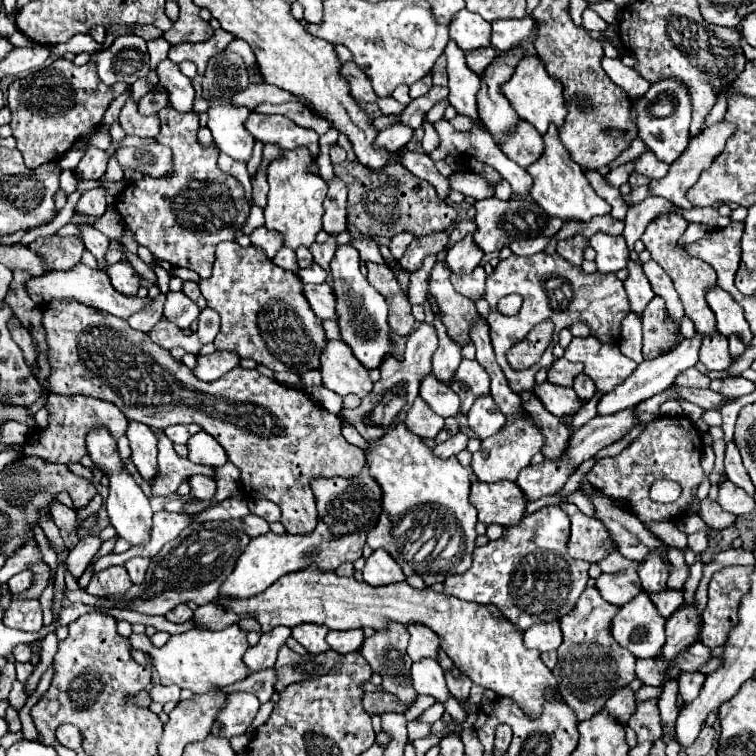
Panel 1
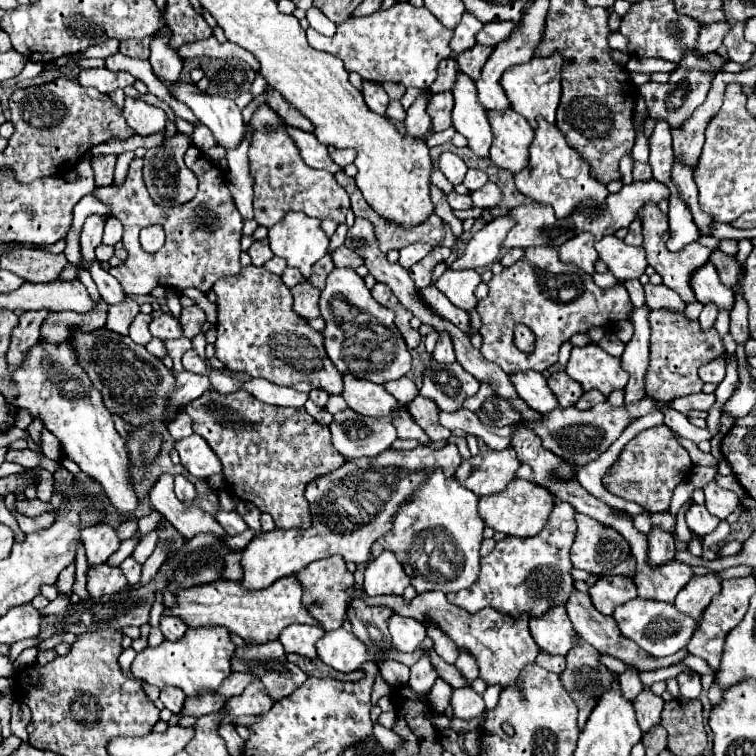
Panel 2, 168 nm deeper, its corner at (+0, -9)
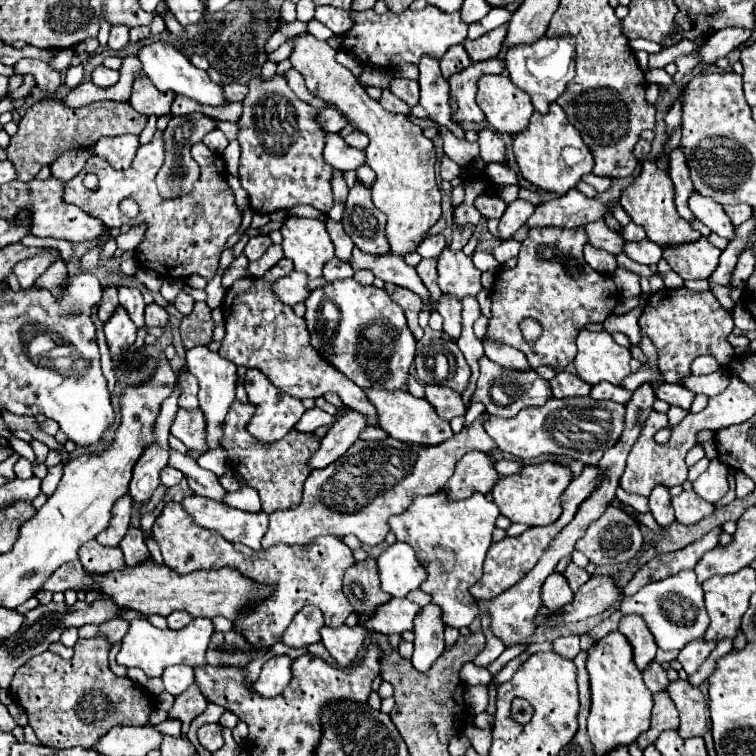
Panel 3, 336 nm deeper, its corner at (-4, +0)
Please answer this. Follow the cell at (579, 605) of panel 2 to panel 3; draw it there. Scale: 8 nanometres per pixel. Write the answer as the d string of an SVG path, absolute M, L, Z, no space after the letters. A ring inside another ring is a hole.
M567 564L567 568L565 568L565 572L563 572L563 576L569 580L569 586L571 586L571 590L573 592L577 592L587 580L589 580L589 574L587 574L587 570L583 570L583 568L579 568L577 564Z

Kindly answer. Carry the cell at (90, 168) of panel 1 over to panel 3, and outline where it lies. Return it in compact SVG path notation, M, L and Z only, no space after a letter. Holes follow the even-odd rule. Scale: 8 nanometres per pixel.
M115 136L115 138L101 138L93 150L97 156L109 160L109 164L117 170L125 170L131 166L135 158L135 150L139 148L139 136Z

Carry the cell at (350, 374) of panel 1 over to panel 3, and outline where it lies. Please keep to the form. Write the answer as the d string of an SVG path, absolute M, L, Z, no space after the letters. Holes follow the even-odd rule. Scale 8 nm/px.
M369 388L365 390L367 398L373 402L373 406L377 408L379 414L379 426L393 436L395 440L401 442L411 442L411 444L425 444L425 446L435 446L441 444L445 440L449 440L453 436L453 430L449 426L449 422L445 422L443 418L437 416L437 412L433 410L433 406L429 406L429 402L419 400L415 396L411 396L409 392L403 390L395 390L395 392L387 392L387 390L375 390Z

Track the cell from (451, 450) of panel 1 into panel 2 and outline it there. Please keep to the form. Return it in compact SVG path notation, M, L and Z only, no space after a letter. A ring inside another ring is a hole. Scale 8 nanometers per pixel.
M423 445L413 451L387 449L377 457L353 459L341 469L313 479L305 489L313 515L311 529L273 529L253 537L241 553L241 585L251 591L265 589L277 579L289 577L305 569L309 563L331 555L341 555L347 563L369 563L371 545L391 529L391 517L395 515L397 507L407 501L421 483L423 475L419 469L441 467L445 475L451 477L459 463L461 457L455 445L447 445L437 451Z

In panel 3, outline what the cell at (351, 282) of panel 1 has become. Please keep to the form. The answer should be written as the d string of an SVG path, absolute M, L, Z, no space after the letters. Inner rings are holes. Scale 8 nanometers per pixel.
M353 278L335 280L305 300L305 322L311 332L311 346L339 372L353 380L361 388L383 388L383 390L407 390L407 378L415 358L415 338L407 326L401 306L397 306L385 290L375 286L361 286Z

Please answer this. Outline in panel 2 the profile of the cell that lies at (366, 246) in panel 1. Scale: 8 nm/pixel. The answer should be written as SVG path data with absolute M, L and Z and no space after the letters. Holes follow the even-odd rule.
M339 247L331 257L333 257L335 267L351 267L351 269L357 269L359 265L363 265L363 259L355 251L351 251L347 247Z

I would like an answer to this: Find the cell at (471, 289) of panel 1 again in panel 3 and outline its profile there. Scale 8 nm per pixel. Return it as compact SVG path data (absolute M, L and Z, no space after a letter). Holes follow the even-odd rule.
M445 246L445 250L437 258L439 272L439 288L445 294L455 294L457 298L479 294L481 286L481 270L475 268L471 256L463 254L463 250L453 252Z

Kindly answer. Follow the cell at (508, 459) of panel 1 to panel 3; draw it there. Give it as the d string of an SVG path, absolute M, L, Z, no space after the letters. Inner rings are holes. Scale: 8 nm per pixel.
M483 452L465 454L457 466L455 474L449 478L445 492L449 500L465 500L475 492L487 494L497 482L497 472L493 468L493 458Z

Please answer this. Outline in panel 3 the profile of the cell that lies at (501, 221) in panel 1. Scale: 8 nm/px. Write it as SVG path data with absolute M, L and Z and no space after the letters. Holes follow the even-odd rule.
M569 190L557 200L537 204L533 216L527 220L527 226L559 226L559 228L577 228L589 222L601 220L605 212L611 212L609 204L601 204L595 198L587 198L579 190Z

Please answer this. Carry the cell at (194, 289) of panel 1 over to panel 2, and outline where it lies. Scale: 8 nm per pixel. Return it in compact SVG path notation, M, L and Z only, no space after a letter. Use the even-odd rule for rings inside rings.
M191 305L191 307L183 307L181 311L181 317L179 317L181 325L183 325L183 333L185 337L195 337L197 333L201 333L201 327L203 323L207 321L203 309L199 305Z

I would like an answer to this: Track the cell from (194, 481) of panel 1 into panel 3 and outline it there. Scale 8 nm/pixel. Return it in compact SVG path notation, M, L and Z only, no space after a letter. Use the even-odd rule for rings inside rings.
M165 466L165 470L161 470L161 484L163 486L177 486L181 482L183 474L171 466Z

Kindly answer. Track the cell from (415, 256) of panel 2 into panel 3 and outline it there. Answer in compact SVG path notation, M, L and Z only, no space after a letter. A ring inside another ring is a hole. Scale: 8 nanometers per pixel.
M435 234L435 236L425 238L425 242L419 246L417 252L419 252L423 258L437 258L439 252L441 252L445 246L447 246L445 236L443 236L443 234Z

